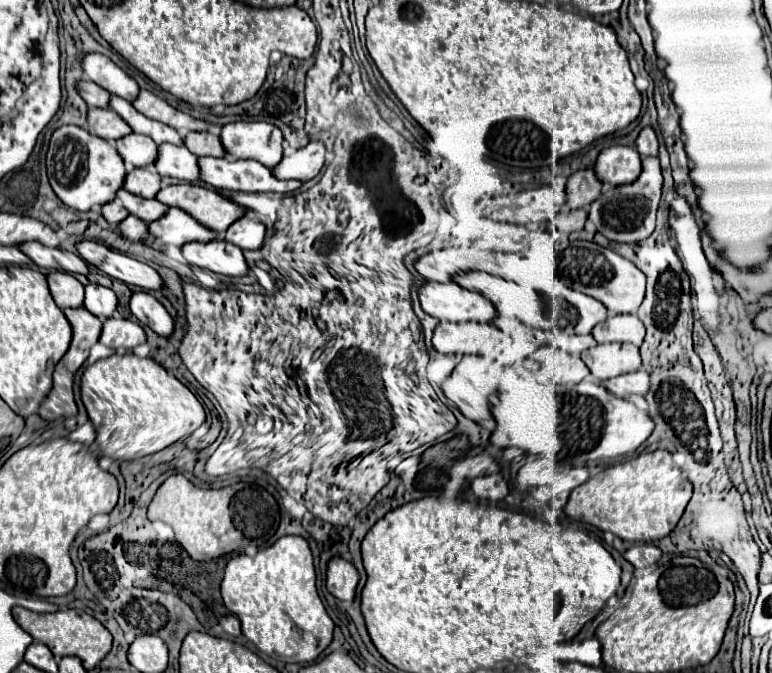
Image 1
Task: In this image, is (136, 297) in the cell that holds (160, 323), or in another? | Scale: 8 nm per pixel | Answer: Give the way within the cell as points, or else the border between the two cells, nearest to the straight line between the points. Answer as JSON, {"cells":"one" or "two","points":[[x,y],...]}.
{"cells":"one","points":[[147,310]]}

